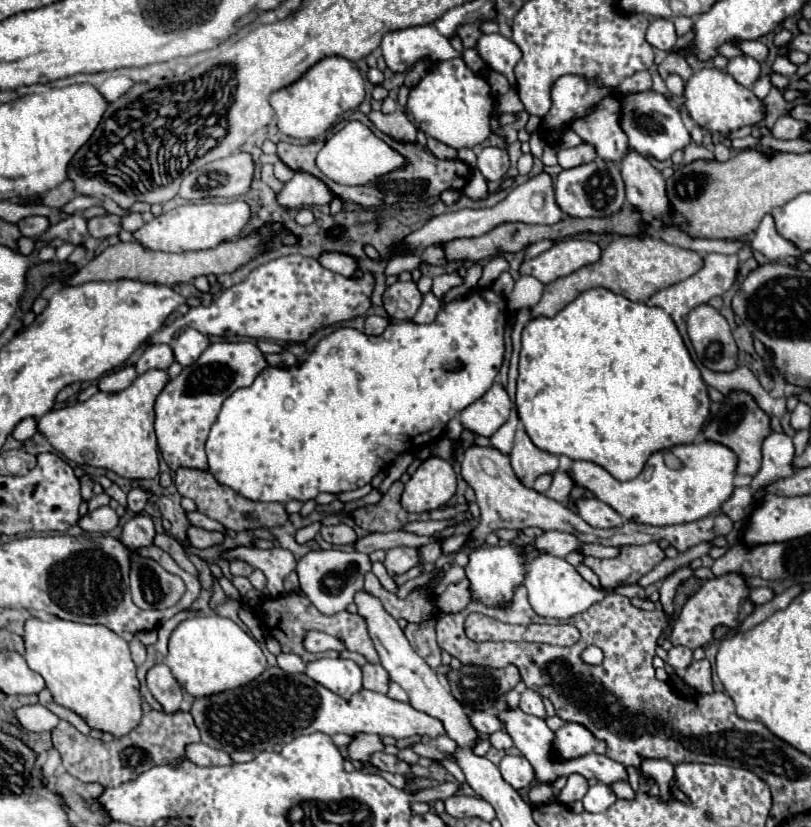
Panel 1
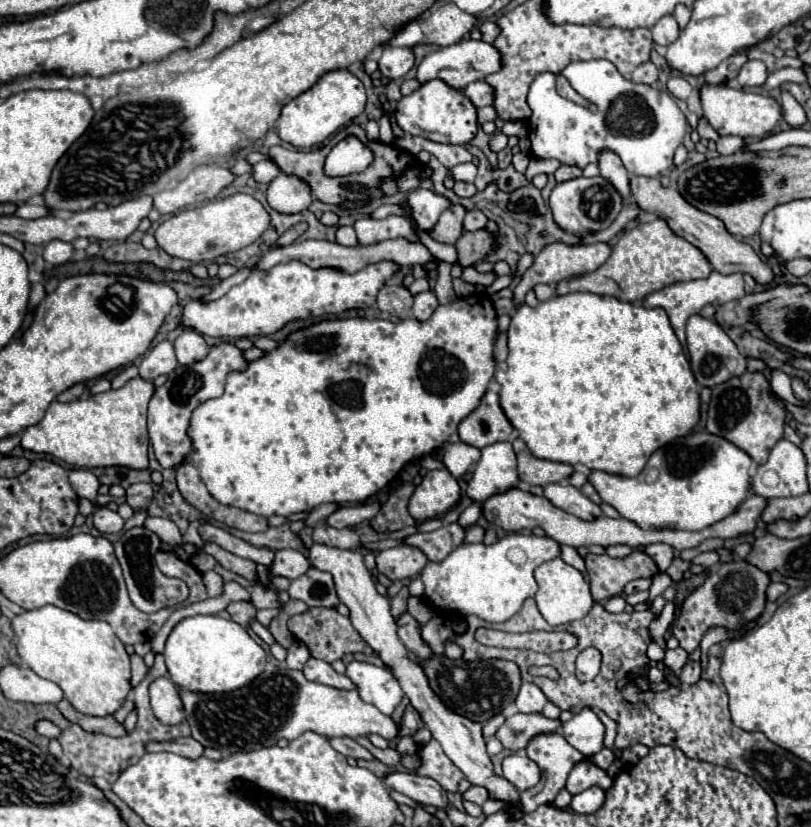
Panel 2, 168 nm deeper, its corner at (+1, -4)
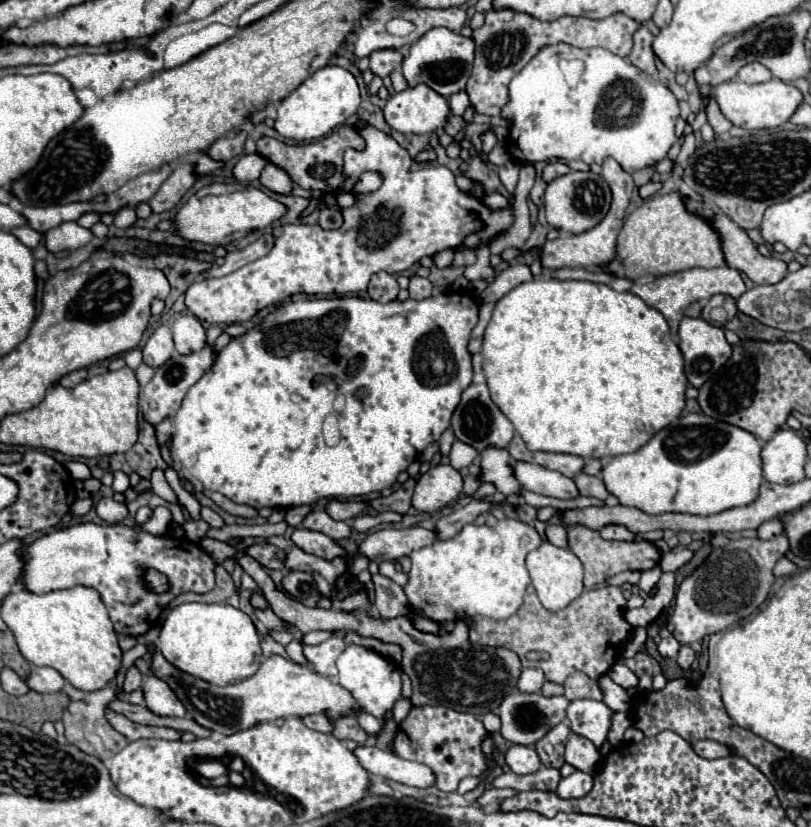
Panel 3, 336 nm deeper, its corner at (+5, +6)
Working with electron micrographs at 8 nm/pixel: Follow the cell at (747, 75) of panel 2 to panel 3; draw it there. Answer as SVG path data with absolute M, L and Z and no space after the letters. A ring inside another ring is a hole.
M752 62L752 64L746 64L740 74L738 74L738 80L746 82L746 84L760 84L760 82L768 82L772 78L770 70L766 70L766 66L762 66L760 62Z

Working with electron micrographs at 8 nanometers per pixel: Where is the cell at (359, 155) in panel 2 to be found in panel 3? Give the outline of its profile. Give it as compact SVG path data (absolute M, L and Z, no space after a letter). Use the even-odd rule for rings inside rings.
M366 124L364 128L356 128L358 134L364 138L366 146L364 150L348 148L344 152L344 182L342 190L352 192L352 186L356 178L360 178L362 172L380 172L382 186L376 192L368 194L356 194L356 202L350 208L342 208L344 222L336 230L324 230L318 224L284 224L276 226L272 230L274 246L272 250L242 266L234 274L222 276L222 278L210 278L190 284L186 292L186 306L194 312L196 318L208 322L208 324L238 324L250 320L256 312L260 312L266 306L272 306L292 294L350 294L366 290L368 280L372 274L384 270L388 274L398 274L414 264L418 264L424 256L434 256L442 250L458 250L458 248L476 248L482 244L488 244L496 236L508 232L508 228L514 224L514 208L506 206L500 210L490 210L484 202L474 198L468 192L462 192L456 186L456 178L450 172L450 168L440 164L422 166L418 170L412 170L412 158L406 148L402 148L392 136L380 132L372 124Z

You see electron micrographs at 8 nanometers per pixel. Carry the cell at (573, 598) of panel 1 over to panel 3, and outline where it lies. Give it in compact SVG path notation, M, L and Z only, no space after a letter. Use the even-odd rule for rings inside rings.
M544 540L536 550L532 550L526 556L526 566L530 572L532 584L536 588L536 594L540 598L542 606L546 606L548 610L562 610L574 598L578 598L578 594L582 594L582 586L584 586L582 584L582 578L584 578L582 562L568 548L558 548L554 544L550 544L548 540Z

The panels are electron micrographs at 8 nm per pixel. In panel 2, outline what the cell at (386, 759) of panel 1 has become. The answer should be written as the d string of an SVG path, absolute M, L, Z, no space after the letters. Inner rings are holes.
M330 738L330 744L344 756L352 756L356 760L374 760L374 756L352 738Z

